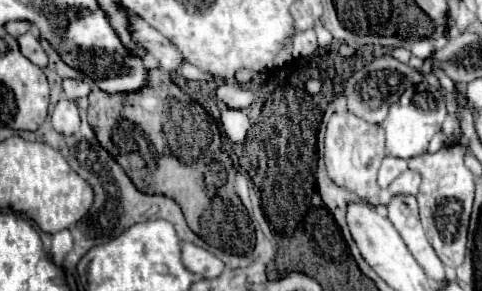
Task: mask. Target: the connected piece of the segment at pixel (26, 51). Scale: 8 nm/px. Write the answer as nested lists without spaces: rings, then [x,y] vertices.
[[[27,31],[23,33],[21,37],[17,37],[17,43],[19,43],[19,49],[21,53],[35,65],[39,67],[45,67],[47,65],[47,55],[45,51],[41,49],[41,43],[39,43],[39,37],[33,33],[33,31]]]

